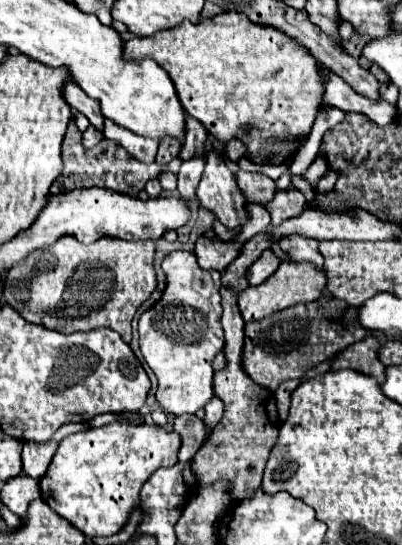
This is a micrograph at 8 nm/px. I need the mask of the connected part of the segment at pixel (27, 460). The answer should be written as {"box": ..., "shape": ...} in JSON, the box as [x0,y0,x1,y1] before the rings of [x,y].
{"box":[21,423,87,479],"shape":[[[65,423],[63,427],[59,427],[59,431],[55,431],[55,435],[43,443],[23,443],[23,451],[21,454],[23,472],[25,475],[33,479],[41,479],[47,471],[47,465],[51,463],[51,457],[59,445],[59,441],[71,433],[77,431],[85,431],[87,425],[85,423]]]}

